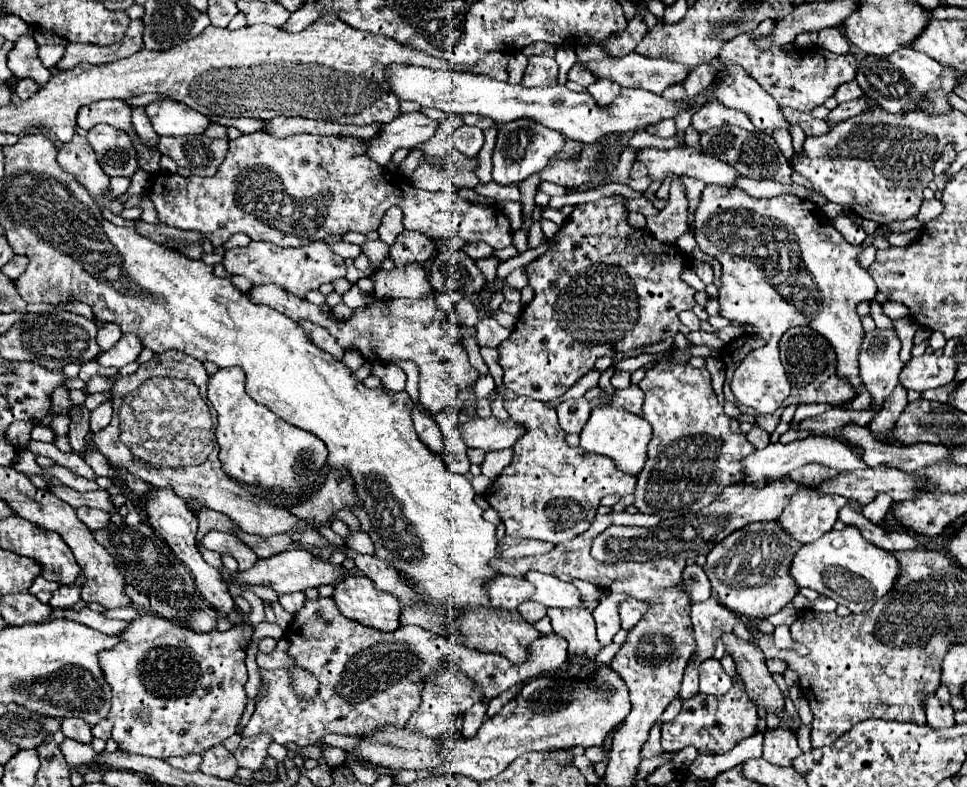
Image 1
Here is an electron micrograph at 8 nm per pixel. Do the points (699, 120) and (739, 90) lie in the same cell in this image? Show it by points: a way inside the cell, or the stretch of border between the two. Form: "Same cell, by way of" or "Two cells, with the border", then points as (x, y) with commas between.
Two cells, with the border (717, 99), (724, 106), (743, 112), (743, 115), (748, 116), (752, 124), (759, 131)

